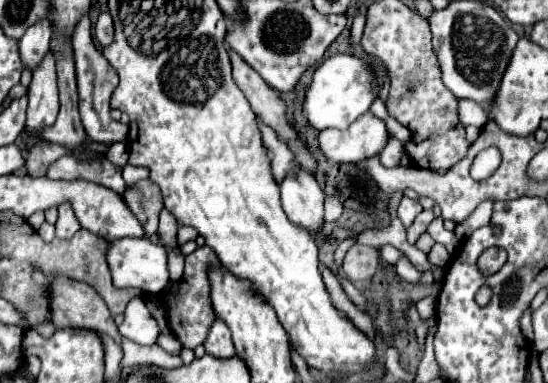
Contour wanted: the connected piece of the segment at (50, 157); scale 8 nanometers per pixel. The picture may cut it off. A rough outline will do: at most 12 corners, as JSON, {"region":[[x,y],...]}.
{"region":[[48,141],[34,143],[26,169],[28,175],[46,175],[52,161],[66,153]]}

